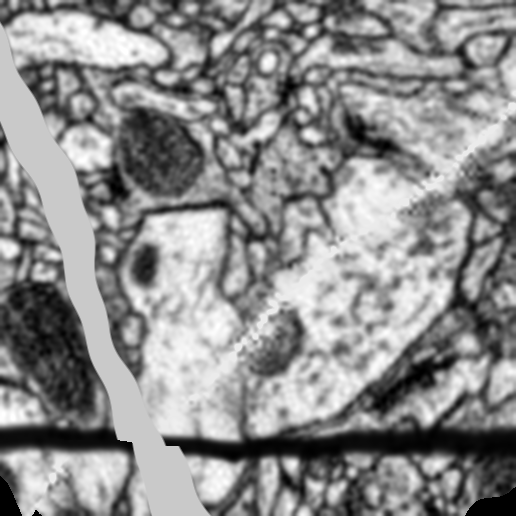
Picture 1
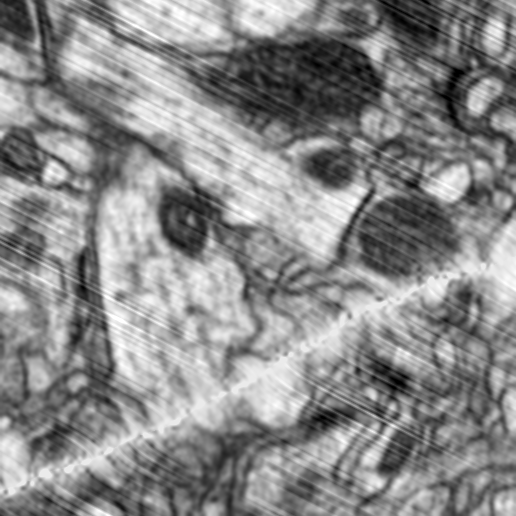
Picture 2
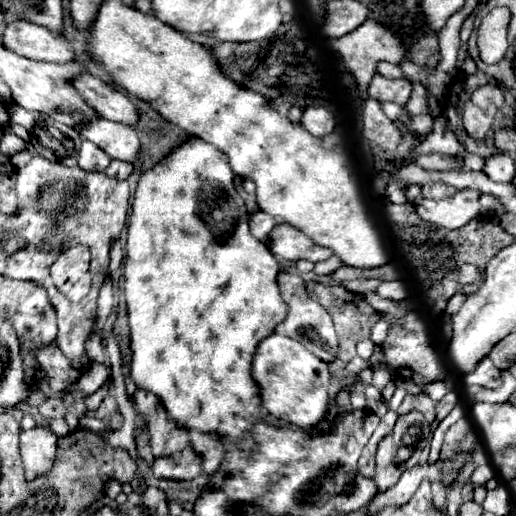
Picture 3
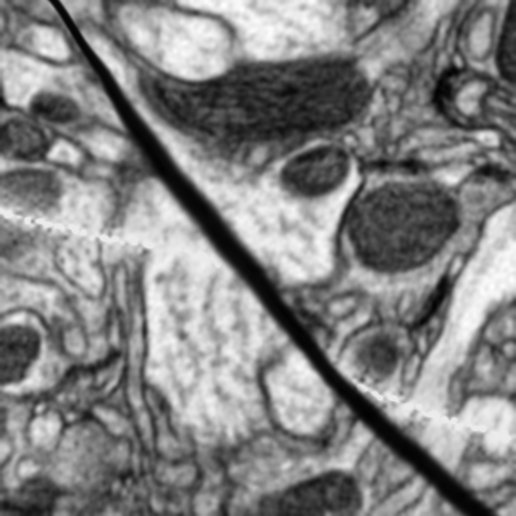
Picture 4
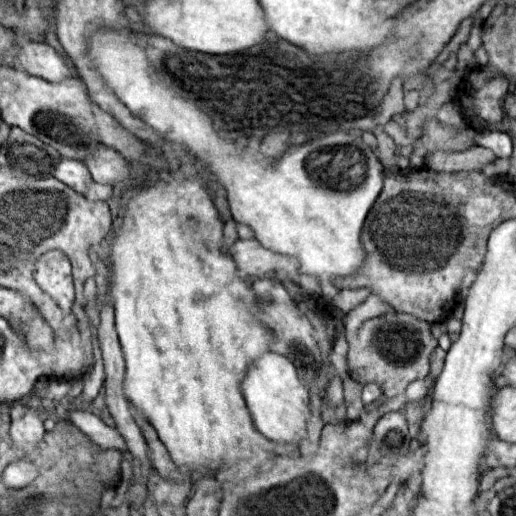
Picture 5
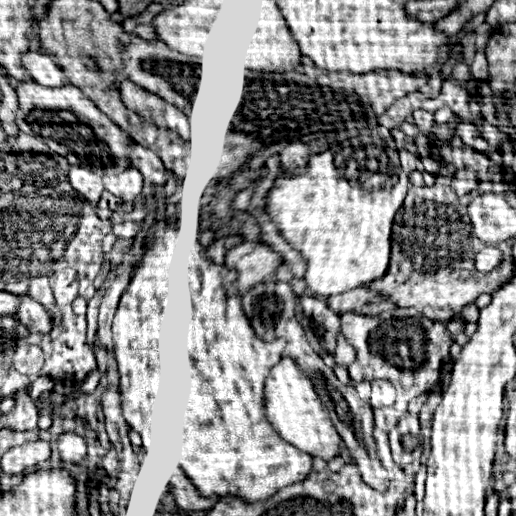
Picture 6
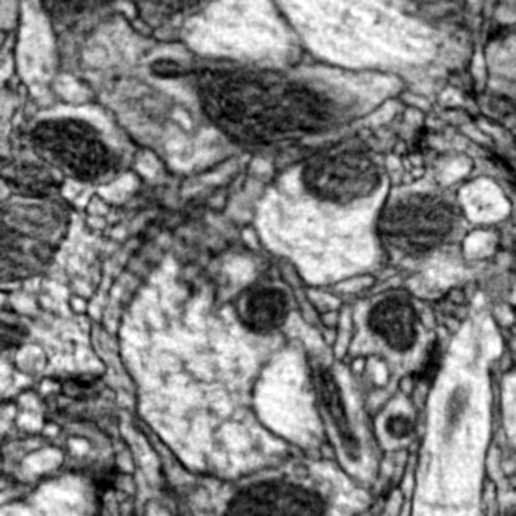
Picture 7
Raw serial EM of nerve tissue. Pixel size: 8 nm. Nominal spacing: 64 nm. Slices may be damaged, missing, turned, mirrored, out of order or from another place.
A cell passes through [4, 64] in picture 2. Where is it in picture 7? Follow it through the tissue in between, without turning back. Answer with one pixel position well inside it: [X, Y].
[76, 91]

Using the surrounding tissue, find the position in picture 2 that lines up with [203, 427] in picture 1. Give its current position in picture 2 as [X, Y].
[160, 106]

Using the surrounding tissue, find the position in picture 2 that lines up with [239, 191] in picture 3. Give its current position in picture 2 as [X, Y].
[203, 207]

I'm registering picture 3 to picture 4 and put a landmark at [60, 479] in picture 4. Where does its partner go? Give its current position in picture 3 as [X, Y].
[60, 493]

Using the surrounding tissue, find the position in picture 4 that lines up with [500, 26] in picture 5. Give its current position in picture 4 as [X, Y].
[475, 32]

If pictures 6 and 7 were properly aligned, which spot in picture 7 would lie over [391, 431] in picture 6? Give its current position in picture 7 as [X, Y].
[377, 415]

